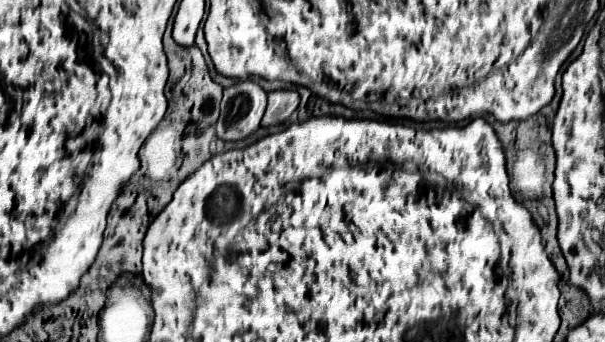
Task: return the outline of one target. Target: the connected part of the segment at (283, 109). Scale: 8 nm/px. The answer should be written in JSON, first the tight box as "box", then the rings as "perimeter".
{"box":[263,90,299,126],"perimeter":[[[277,90],[269,94],[269,104],[267,112],[263,116],[263,126],[273,126],[285,122],[299,106],[299,94],[297,92],[287,92],[287,90]]]}

